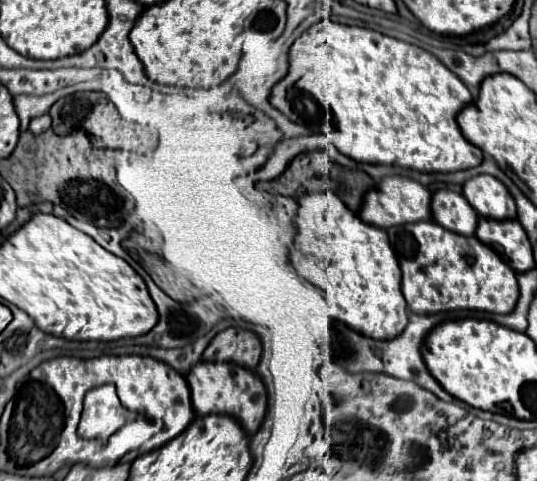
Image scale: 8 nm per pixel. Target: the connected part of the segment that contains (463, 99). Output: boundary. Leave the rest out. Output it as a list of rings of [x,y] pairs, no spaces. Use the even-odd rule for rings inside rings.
[[[318,21],[316,25],[312,25],[308,31],[304,31],[292,45],[290,49],[290,71],[286,75],[286,79],[282,79],[282,83],[274,85],[274,91],[270,95],[270,103],[284,113],[286,117],[290,117],[294,123],[306,125],[308,129],[316,131],[316,133],[324,133],[334,147],[348,155],[354,161],[362,161],[362,163],[384,163],[384,165],[398,165],[398,167],[408,167],[408,169],[416,169],[422,173],[452,173],[452,171],[464,171],[470,167],[476,167],[482,163],[484,153],[474,147],[470,141],[464,139],[464,135],[460,133],[460,127],[456,123],[456,115],[462,107],[466,107],[468,103],[472,103],[472,95],[468,91],[468,87],[450,71],[446,69],[442,63],[438,63],[438,59],[434,59],[434,55],[430,55],[428,51],[398,41],[394,37],[376,33],[372,29],[364,29],[364,27],[350,27],[350,25],[340,25],[334,21]]]

